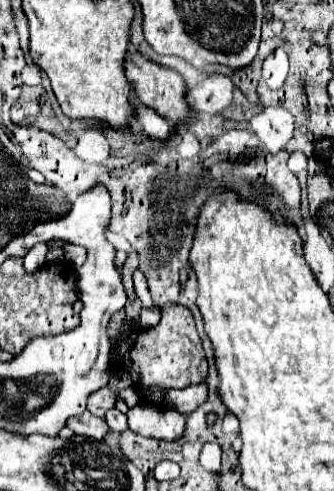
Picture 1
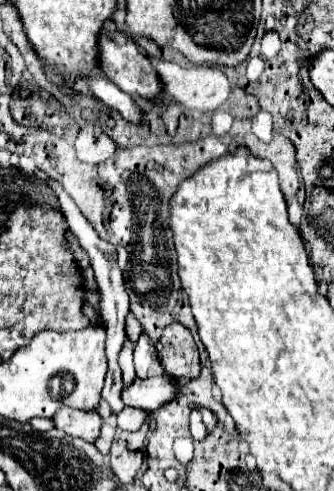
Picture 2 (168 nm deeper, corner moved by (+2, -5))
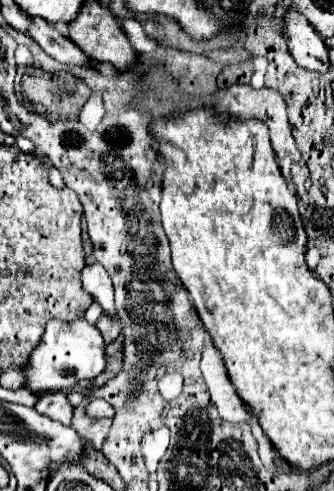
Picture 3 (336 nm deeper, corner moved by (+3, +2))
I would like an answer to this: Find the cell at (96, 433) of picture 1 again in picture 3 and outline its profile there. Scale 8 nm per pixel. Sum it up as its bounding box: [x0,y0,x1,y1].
[34,393,72,425]

